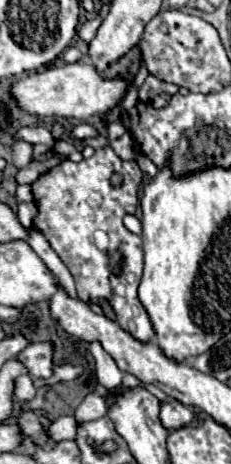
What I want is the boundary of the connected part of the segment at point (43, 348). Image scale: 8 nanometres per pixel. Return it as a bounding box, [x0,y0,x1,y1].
[17,342,53,378]

